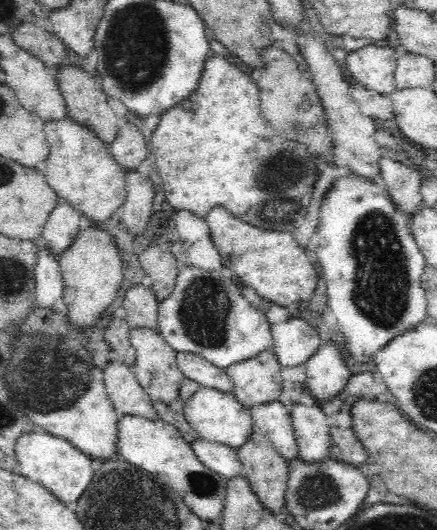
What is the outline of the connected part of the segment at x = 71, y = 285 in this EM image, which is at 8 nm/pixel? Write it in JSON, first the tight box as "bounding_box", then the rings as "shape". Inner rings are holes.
{"bounding_box":[56,224,123,328],"shape":[[[93,224],[79,229],[74,242],[56,256],[65,286],[63,299],[68,307],[70,320],[80,328],[94,326],[106,306],[110,306],[123,279],[123,262],[114,237],[106,230]]]}

